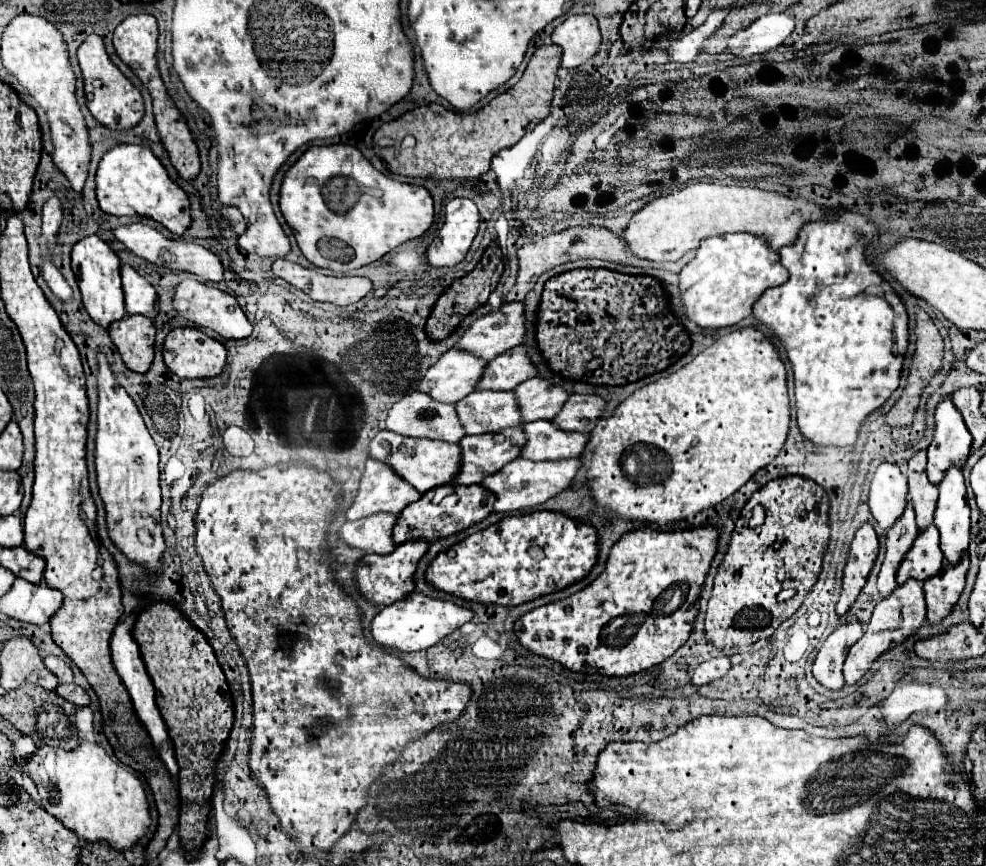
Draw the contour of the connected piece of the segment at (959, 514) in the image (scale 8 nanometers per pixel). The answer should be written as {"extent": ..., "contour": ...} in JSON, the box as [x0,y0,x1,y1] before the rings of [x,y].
{"extent":[935,467,969,563],"contour":[[[951,467],[939,483],[935,527],[941,535],[941,551],[945,559],[949,563],[957,563],[969,547],[969,507],[963,475],[957,467]]]}

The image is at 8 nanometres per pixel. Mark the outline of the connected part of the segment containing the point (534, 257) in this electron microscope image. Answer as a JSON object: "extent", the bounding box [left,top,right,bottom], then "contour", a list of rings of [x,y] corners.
{"extent":[503,227,685,303],"contour":[[[569,227],[561,233],[553,233],[549,237],[525,243],[519,251],[517,251],[517,259],[519,259],[519,275],[517,275],[517,283],[513,285],[513,289],[503,297],[503,303],[511,303],[511,301],[523,301],[525,295],[533,289],[533,285],[537,283],[537,277],[543,275],[545,271],[551,271],[557,265],[563,265],[567,261],[577,261],[577,259],[603,259],[603,261],[613,261],[619,265],[631,265],[631,267],[659,267],[659,269],[669,269],[669,271],[681,271],[685,265],[685,257],[675,261],[675,263],[651,263],[651,261],[643,261],[639,257],[635,257],[629,247],[625,247],[625,241],[617,235],[613,235],[611,231],[603,229],[603,227]]]}

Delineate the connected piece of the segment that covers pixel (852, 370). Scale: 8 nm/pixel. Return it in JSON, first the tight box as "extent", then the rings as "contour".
{"extent":[753,209,909,447],"contour":[[[829,209],[829,217],[827,219],[805,223],[805,229],[801,229],[801,233],[795,239],[795,243],[779,249],[781,263],[789,271],[789,281],[779,285],[779,287],[767,289],[761,295],[761,299],[755,303],[755,307],[753,307],[753,315],[759,321],[763,321],[779,337],[779,341],[787,349],[789,361],[791,361],[793,371],[795,371],[797,423],[799,423],[799,429],[801,429],[803,437],[809,439],[815,445],[837,445],[837,447],[853,445],[857,441],[857,435],[859,435],[859,429],[861,429],[861,423],[865,421],[865,417],[871,415],[873,411],[877,411],[891,397],[891,393],[899,387],[899,377],[901,377],[901,369],[903,369],[903,357],[905,357],[905,351],[907,351],[907,345],[909,345],[909,317],[907,317],[907,309],[905,309],[901,297],[895,293],[895,289],[877,273],[877,269],[865,257],[865,247],[871,247],[877,237],[879,237],[879,227],[869,217],[863,217],[863,215],[853,213],[853,211],[841,211],[841,213],[837,213],[833,217],[833,209]]]}

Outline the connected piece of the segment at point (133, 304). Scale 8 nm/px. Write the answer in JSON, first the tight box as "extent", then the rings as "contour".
{"extent":[121,265,157,319],"contour":[[[131,265],[121,267],[123,291],[125,291],[125,309],[129,315],[139,313],[149,319],[157,317],[157,291],[149,285]]]}

